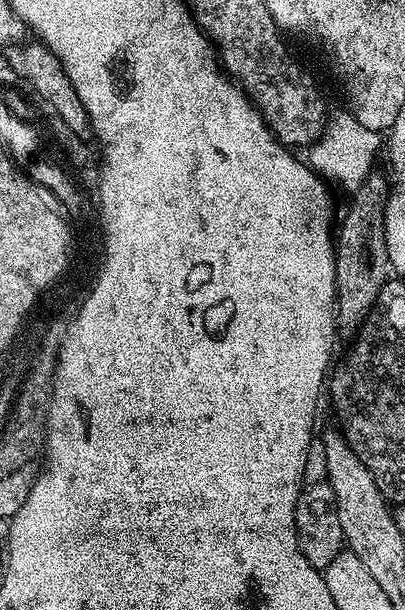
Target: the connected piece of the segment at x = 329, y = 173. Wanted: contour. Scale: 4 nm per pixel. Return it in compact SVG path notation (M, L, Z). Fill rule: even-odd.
M342 110L339 116L331 115L327 119L321 136L309 145L307 152L310 153L305 153L304 159L319 176L330 182L335 180L346 194L352 194L375 171L374 159L380 156L383 148L384 140L379 132L360 126L349 111Z

